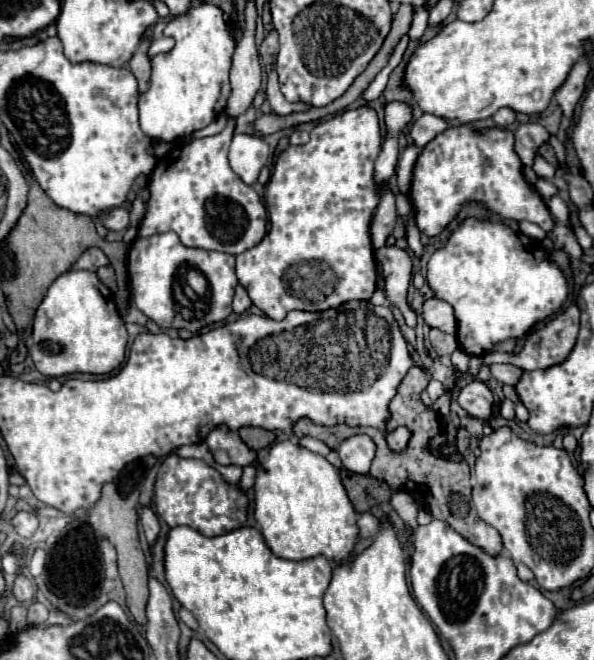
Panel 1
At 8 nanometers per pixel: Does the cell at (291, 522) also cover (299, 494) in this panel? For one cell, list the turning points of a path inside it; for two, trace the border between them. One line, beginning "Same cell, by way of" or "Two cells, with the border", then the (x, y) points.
Same cell, by way of (299, 511)

